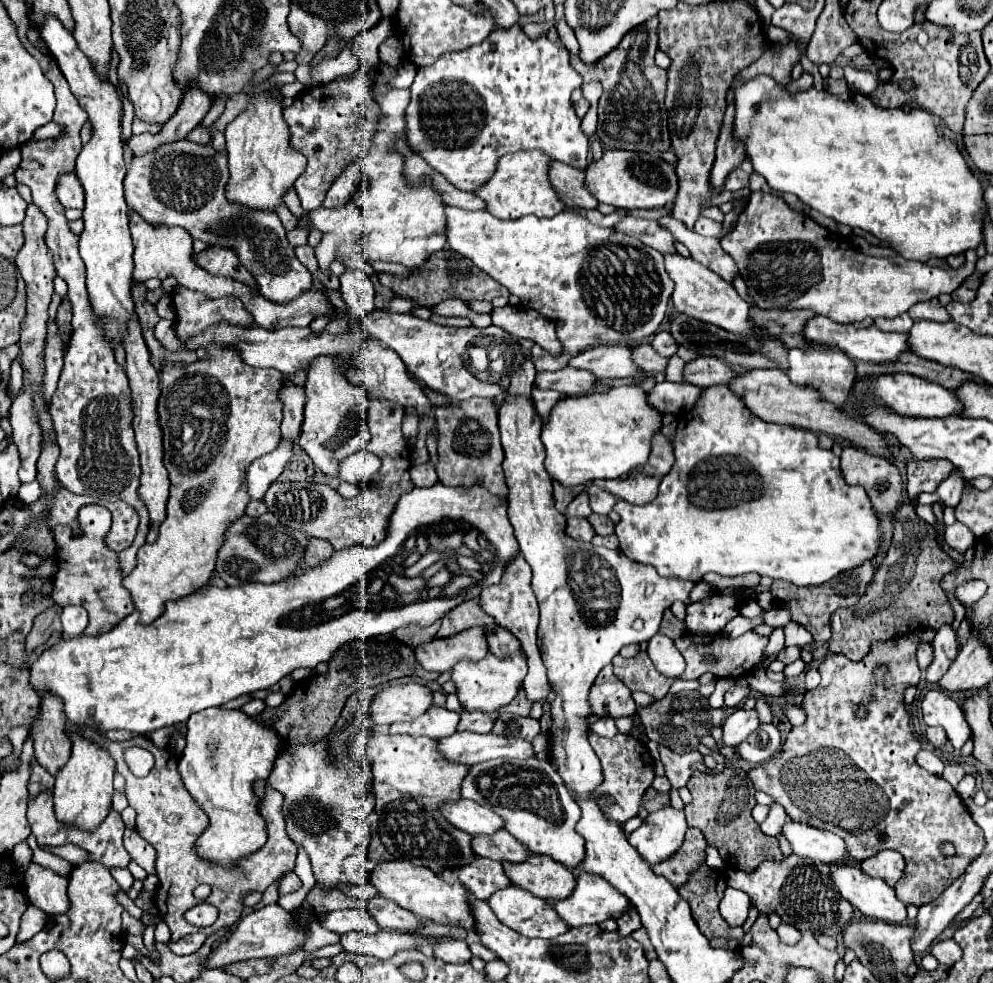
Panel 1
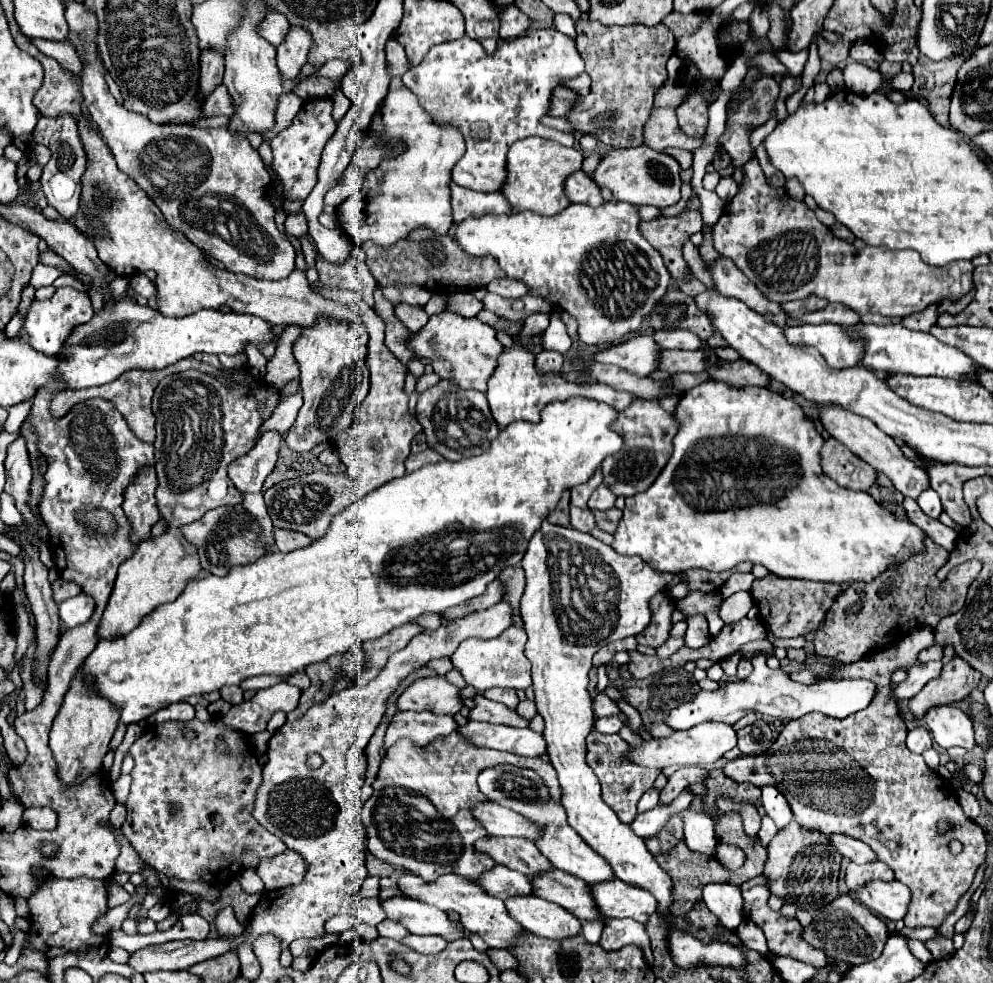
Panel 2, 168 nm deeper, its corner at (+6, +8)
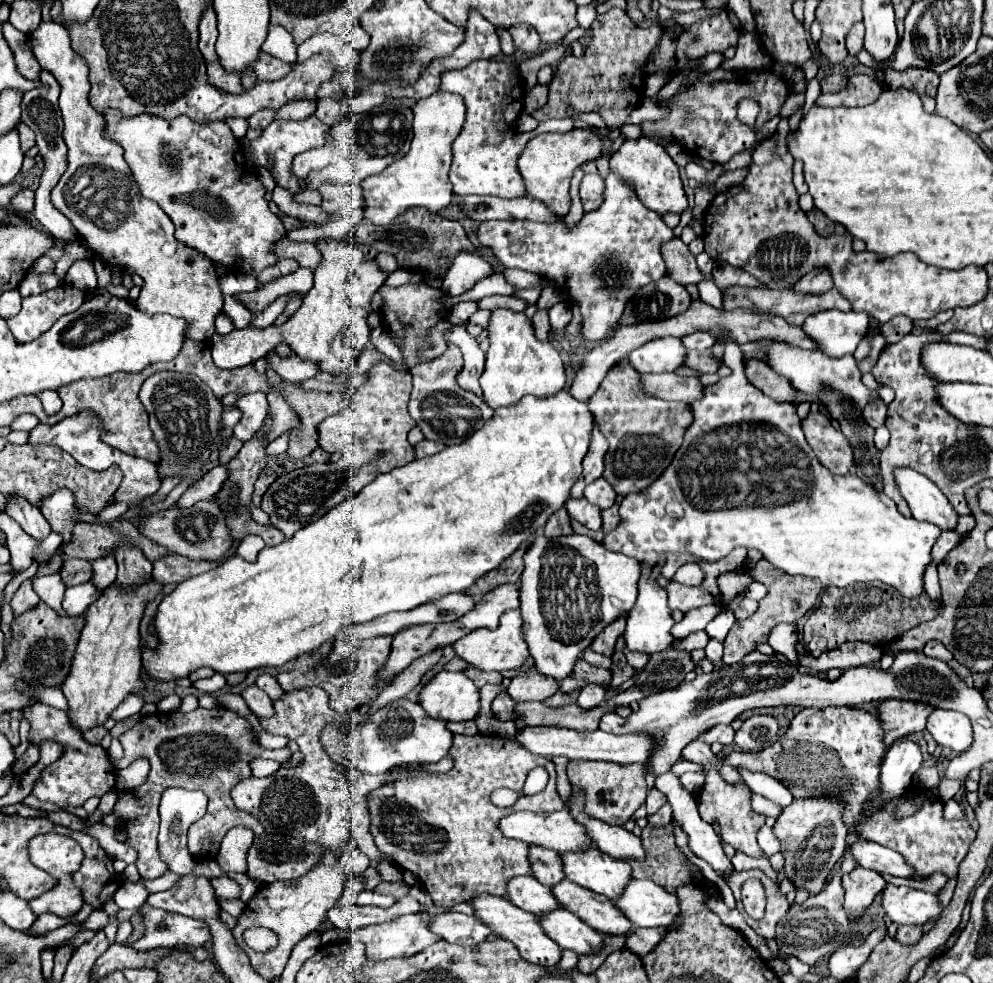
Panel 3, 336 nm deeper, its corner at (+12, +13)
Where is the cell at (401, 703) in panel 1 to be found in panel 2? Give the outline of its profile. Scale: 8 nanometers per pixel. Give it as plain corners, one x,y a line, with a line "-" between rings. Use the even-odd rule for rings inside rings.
428,677
428,679
418,679
414,681
398,699
398,709
402,711
426,711
430,709
432,713
438,715
456,715
460,713
460,709
464,707
462,697
460,697
460,689
452,683
446,681
446,677

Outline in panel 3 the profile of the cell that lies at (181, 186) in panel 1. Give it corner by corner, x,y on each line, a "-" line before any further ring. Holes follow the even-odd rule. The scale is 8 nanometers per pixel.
108,108
102,116
104,116
104,136
106,136
108,140
116,142
116,144
124,150
124,158
126,158
130,170
132,170
132,176
134,176
134,180
136,180
136,184
138,184
138,188
140,188
140,194
142,194
144,198
156,202
156,204
170,216
170,220
172,220
174,226
176,226
176,238
178,238
180,242
184,242
186,246
202,252
202,254
208,256
212,262
222,262
222,264
228,266
230,270
236,270
236,272
242,272
242,274
254,276
254,278
258,278
258,274
260,274
264,268
274,266
274,264
278,262
278,256
274,254
274,246
286,236
286,228
284,228
282,220
268,208
268,202
266,202
266,198
264,198
266,188
264,188
264,184
258,180
258,176
256,176
254,172
250,172
250,168
248,168
248,164
246,164
246,158
244,158
244,152
242,152
242,148
240,148
240,142
238,142
238,138
232,134
230,126
228,126
224,120
214,120
214,122
202,122
202,124
200,124
200,122
190,120
188,116
178,116
178,118
174,118
174,120
164,120
164,118
152,116
152,114
124,116
124,114
122,114
120,110
116,110
116,108

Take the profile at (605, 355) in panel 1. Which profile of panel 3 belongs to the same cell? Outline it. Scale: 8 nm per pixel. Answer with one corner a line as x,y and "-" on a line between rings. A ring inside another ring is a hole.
654,338
628,354
630,366
638,372
674,372
682,366
686,348
678,338

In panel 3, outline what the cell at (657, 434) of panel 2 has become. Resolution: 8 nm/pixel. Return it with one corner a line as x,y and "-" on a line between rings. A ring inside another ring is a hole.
628,358
620,360
614,368
608,370
600,388
586,404
594,414
598,430
610,444
604,458
602,476
620,496
644,490
648,484
652,484
652,480
660,476
660,472
664,472
676,454
676,448
680,446
684,428
692,422
688,404
664,402
644,394
638,382
638,372
630,368

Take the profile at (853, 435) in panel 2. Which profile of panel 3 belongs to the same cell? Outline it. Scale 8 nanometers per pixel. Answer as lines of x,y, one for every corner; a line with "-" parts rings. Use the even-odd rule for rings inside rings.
894,468
892,476
916,520
928,520
942,530
956,528
958,514
932,480
912,468

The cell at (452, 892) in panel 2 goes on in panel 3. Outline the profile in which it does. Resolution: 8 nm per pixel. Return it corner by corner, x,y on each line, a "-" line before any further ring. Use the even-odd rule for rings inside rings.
474,894
470,900
470,906
474,908
474,916
478,920
482,920
492,930
492,934
496,934
502,940
512,942
524,960
538,964
538,966
556,966
558,964
560,948
556,946
554,940
550,940
544,934
544,930
538,926
536,916
532,916
530,912
524,912
518,906
514,906
510,900
504,900
500,896
492,896
492,894

